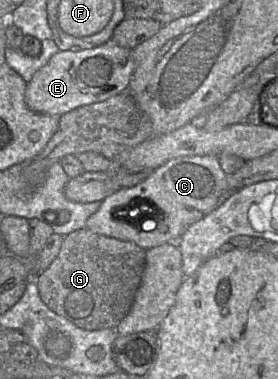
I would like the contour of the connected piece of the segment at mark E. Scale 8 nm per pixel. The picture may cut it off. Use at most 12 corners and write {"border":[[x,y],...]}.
{"border":[[131,50],[59,51],[27,83],[26,105],[60,117],[127,92]]}

